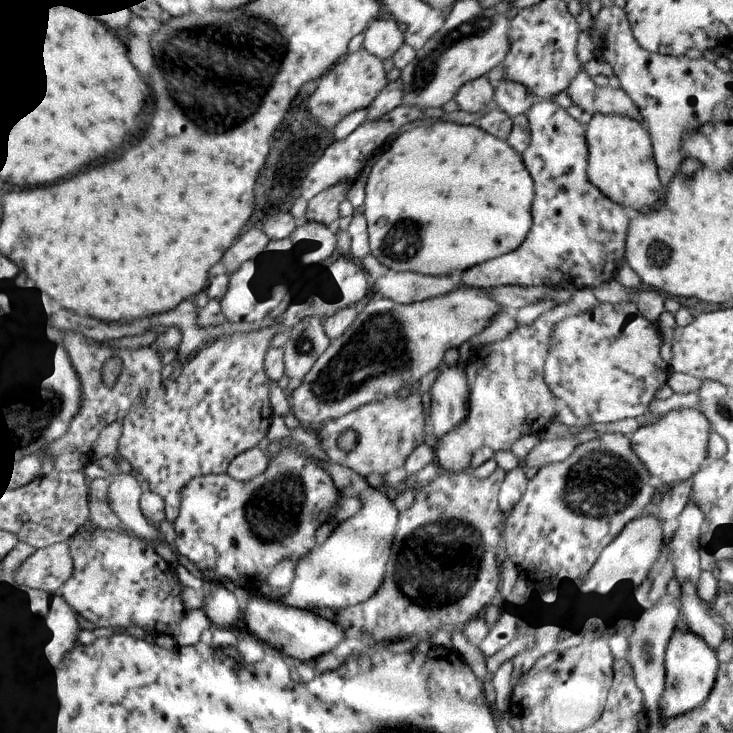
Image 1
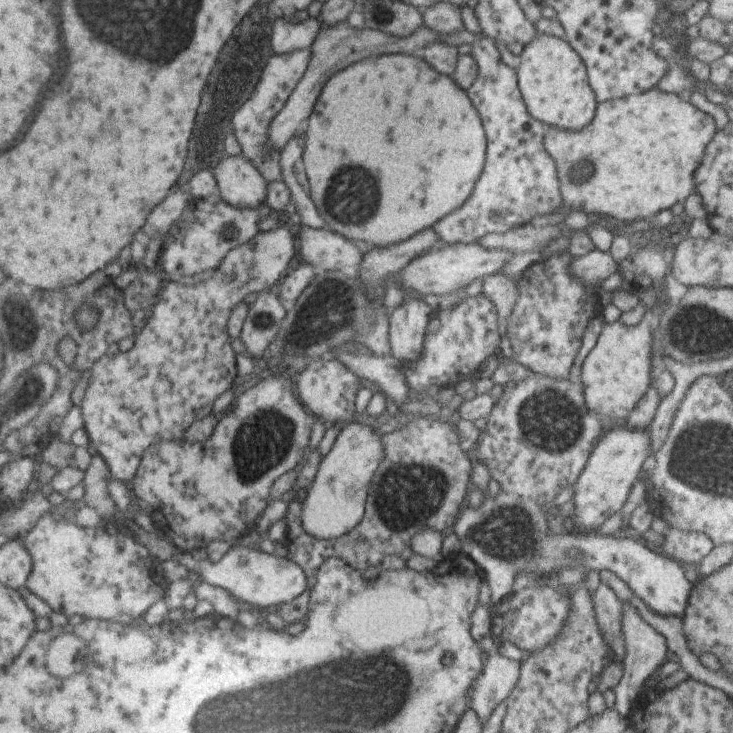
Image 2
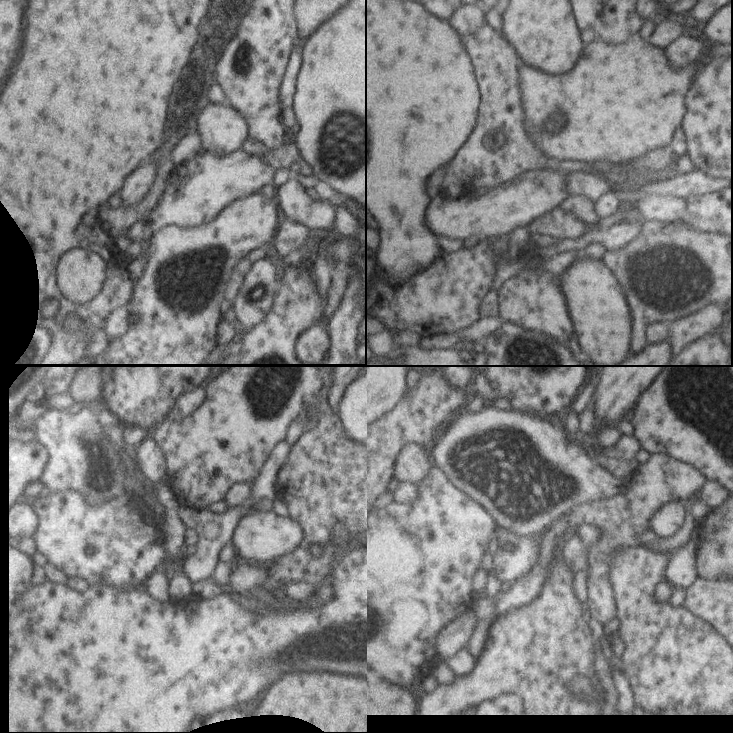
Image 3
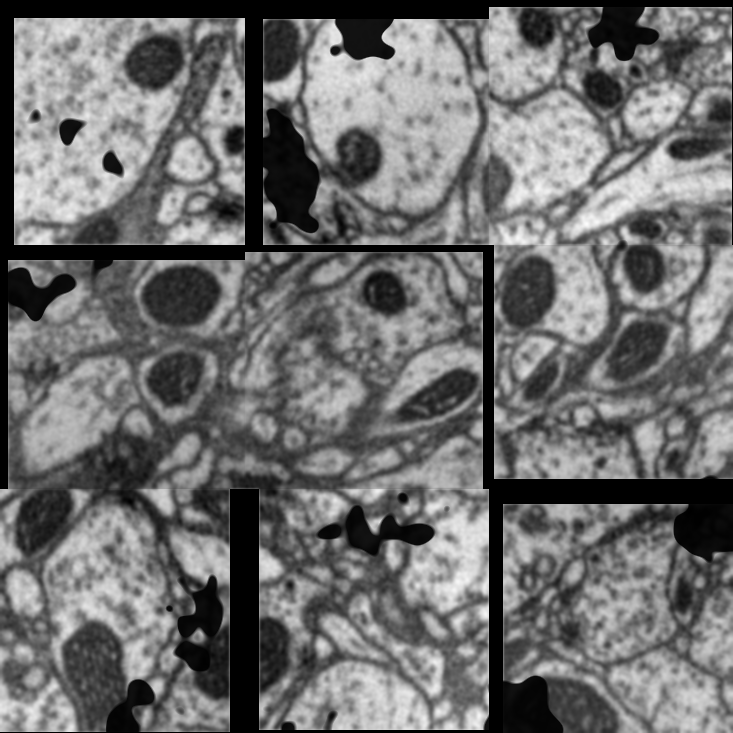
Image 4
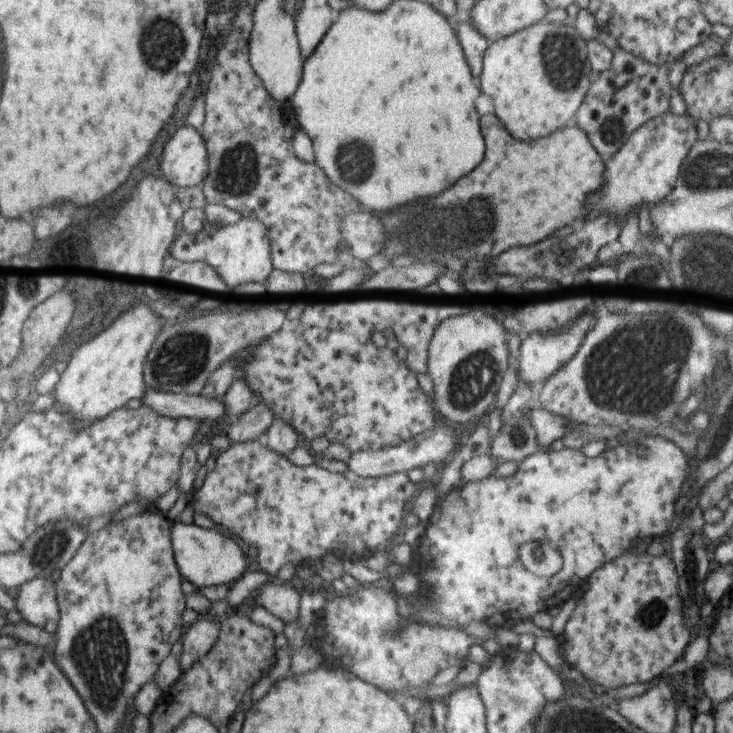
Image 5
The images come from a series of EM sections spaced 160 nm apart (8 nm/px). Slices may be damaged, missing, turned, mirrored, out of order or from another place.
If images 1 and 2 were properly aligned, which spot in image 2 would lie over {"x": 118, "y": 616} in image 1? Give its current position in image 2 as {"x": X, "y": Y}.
{"x": 95, "y": 603}

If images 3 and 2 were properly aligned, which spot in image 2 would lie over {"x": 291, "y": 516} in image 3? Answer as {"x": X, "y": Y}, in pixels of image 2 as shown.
{"x": 281, "y": 561}

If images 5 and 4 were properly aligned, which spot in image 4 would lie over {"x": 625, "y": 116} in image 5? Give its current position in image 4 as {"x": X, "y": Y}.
{"x": 603, "y": 87}

